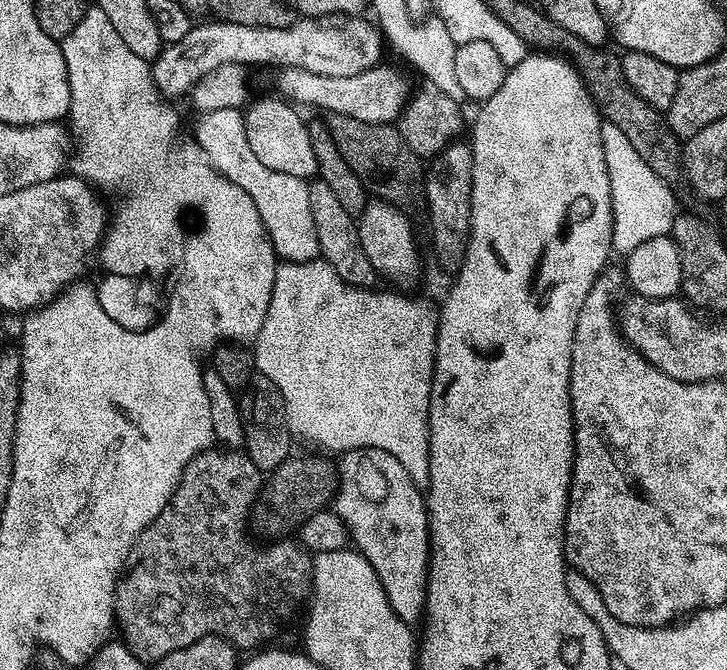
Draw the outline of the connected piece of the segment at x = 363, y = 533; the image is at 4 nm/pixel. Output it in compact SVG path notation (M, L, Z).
M357 448L355 452L346 452L339 457L338 471L340 487L336 490L334 511L336 517L348 528L348 535L355 551L374 566L386 598L409 626L415 625L423 617L424 603L428 593L428 557L432 555L432 542L428 538L428 505L425 493L410 478L402 462L392 453L381 448Z

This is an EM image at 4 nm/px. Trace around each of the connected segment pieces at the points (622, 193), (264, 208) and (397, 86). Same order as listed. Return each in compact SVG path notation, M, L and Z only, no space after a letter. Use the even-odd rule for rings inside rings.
M601 123L602 154L606 154L606 174L610 174L610 202L612 203L612 251L627 254L650 238L667 236L678 214L676 196L671 192L669 181L663 180L634 150L633 144L618 130L618 126Z
M219 108L203 113L196 124L195 143L204 149L213 168L220 175L246 190L258 206L258 214L268 231L270 242L277 257L295 262L317 255L316 227L308 205L308 184L303 179L262 166L246 142L246 127L243 126L244 112L238 108Z
M377 66L346 78L314 74L308 70L281 68L275 73L275 90L293 105L305 104L308 108L322 108L326 114L358 118L358 122L392 124L399 121L404 105L410 99L407 80L396 70Z

